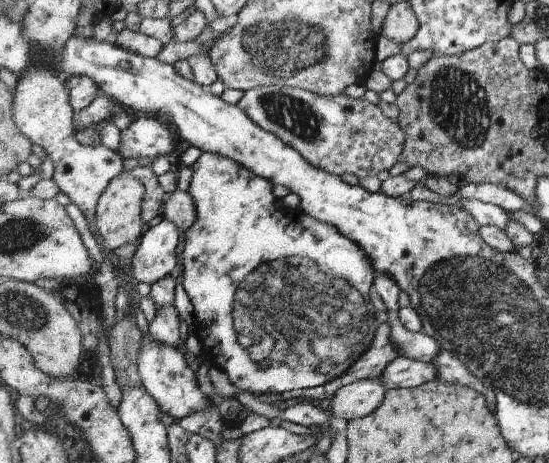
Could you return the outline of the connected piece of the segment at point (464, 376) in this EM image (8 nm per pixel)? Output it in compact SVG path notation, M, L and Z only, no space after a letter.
M444 349L438 353L432 364L438 371L437 379L444 382L458 383L471 389L478 390L486 398L487 403L491 409L495 409L495 393L491 389L487 389L480 379L477 379L461 361L459 361L454 355L451 355L449 351Z

